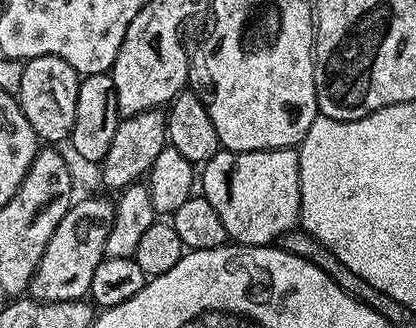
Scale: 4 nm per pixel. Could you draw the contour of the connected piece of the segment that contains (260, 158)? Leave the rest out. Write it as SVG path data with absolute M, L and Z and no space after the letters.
M291 147L277 151L220 150L203 165L199 175L203 197L219 213L223 229L234 244L268 247L301 222L299 157Z

